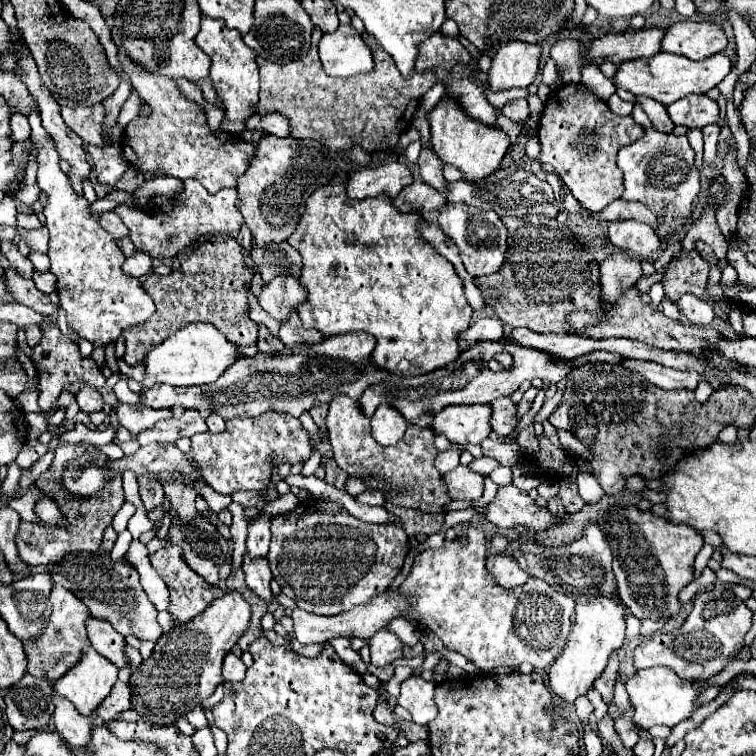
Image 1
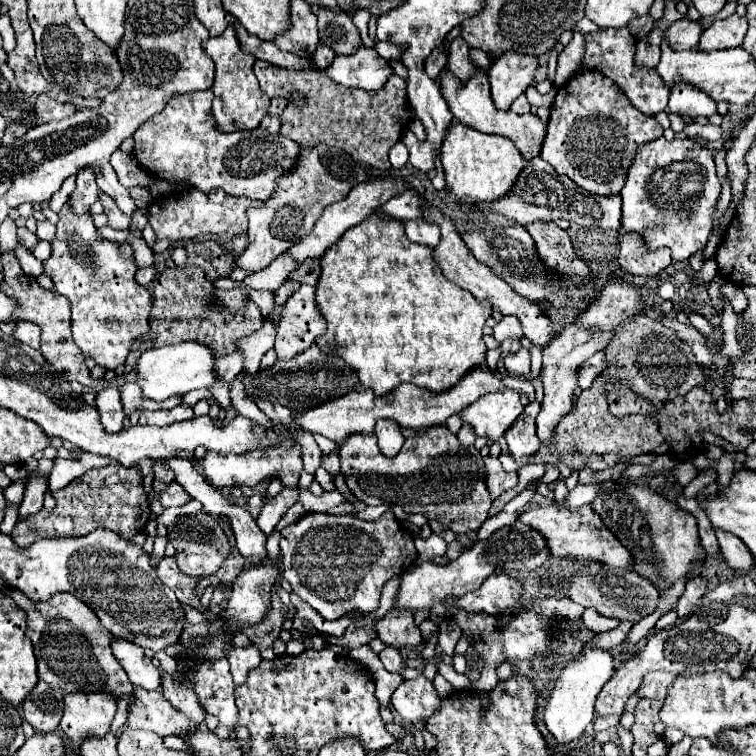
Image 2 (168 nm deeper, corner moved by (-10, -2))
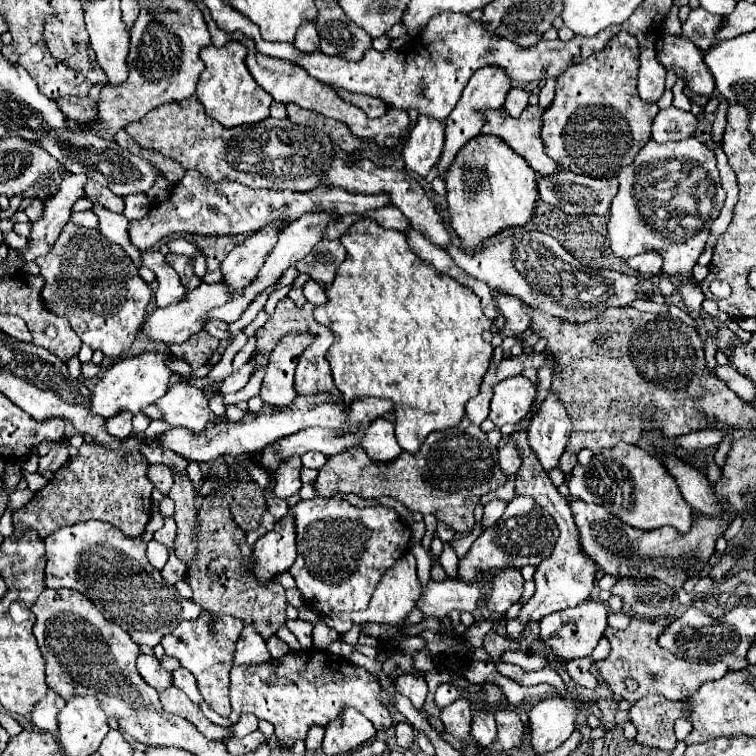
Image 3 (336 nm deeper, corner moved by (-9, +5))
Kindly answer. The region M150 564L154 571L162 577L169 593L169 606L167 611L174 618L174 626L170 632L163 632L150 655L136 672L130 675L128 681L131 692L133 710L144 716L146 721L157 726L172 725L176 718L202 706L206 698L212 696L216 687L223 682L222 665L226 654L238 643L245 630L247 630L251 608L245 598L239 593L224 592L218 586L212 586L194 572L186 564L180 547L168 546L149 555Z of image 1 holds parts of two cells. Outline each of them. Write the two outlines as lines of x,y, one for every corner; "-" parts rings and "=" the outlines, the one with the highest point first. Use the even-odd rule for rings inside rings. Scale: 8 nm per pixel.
168,546
159,549
157,552
149,555
150,564
154,571
162,577
169,593
169,606
167,611
174,618
174,625
184,624
195,619
202,612
207,611
216,599
220,599
225,595
224,590
218,586
212,586
194,572
192,567
186,564
183,552
180,547
=
228,593
214,600
207,611
188,623
163,632
150,655
128,681
133,710
157,726
172,725
176,718
202,706
223,682
222,665
226,654
238,643
251,618
251,608
239,593

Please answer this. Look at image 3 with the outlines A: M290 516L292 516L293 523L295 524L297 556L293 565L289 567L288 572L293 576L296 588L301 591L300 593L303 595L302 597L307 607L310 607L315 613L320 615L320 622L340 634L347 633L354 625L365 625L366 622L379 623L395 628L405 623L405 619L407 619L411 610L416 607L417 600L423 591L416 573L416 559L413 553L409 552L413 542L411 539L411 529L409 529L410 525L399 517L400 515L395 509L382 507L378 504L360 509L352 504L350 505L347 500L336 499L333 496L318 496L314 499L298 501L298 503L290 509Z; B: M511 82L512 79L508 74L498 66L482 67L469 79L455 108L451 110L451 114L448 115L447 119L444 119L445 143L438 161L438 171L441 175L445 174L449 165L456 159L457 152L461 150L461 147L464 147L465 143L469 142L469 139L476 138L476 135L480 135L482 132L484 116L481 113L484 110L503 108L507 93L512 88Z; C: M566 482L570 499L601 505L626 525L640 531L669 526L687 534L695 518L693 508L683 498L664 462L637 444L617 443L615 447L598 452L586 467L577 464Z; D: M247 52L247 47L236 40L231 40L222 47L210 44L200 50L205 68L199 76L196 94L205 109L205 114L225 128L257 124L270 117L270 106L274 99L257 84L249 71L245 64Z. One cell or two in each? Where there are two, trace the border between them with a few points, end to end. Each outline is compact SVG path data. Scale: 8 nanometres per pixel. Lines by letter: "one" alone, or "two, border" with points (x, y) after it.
A: two, border (408, 553), (401, 556), (380, 577), (368, 605), (363, 610), (320, 616)
B: one
C: one
D: one

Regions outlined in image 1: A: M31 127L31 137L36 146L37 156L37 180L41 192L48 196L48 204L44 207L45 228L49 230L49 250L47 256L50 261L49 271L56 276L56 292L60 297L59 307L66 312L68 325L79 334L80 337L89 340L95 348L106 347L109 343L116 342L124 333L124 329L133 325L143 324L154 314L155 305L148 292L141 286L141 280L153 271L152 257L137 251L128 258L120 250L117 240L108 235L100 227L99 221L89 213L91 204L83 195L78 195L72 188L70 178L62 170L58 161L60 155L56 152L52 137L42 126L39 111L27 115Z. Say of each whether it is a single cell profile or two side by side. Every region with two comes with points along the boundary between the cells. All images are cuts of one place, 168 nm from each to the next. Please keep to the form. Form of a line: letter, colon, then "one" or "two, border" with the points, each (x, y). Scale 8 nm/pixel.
A: two, border (126, 258), (121, 264), (121, 270), (125, 274), (140, 280)

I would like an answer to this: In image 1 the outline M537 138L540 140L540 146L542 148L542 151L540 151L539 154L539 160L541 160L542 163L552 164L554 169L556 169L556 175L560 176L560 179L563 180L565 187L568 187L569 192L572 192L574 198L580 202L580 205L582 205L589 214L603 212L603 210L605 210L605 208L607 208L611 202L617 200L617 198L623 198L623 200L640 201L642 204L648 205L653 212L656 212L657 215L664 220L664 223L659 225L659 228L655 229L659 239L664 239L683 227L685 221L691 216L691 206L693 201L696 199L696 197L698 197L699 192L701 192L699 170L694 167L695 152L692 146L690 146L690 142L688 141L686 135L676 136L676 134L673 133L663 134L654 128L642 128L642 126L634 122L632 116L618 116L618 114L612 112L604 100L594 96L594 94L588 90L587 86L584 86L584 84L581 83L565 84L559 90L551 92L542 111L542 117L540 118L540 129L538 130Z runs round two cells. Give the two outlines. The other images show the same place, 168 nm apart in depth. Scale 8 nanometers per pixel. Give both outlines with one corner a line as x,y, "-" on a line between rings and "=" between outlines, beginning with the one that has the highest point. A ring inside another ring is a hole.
565,84
551,92
544,105
537,137
542,148
539,160
552,164
556,175
589,214
603,212
624,191
623,172
616,163
618,151
643,134
644,129
632,116
618,116
584,84
=
643,128
644,134
629,146
620,149
616,158
618,168
623,172
623,200
640,201
648,205
653,212
664,220
659,228
655,229
659,239
664,239
681,229
685,221
691,216
691,206
693,201
701,192
699,170
694,167
694,150
686,135
676,136
676,134
663,134
654,128

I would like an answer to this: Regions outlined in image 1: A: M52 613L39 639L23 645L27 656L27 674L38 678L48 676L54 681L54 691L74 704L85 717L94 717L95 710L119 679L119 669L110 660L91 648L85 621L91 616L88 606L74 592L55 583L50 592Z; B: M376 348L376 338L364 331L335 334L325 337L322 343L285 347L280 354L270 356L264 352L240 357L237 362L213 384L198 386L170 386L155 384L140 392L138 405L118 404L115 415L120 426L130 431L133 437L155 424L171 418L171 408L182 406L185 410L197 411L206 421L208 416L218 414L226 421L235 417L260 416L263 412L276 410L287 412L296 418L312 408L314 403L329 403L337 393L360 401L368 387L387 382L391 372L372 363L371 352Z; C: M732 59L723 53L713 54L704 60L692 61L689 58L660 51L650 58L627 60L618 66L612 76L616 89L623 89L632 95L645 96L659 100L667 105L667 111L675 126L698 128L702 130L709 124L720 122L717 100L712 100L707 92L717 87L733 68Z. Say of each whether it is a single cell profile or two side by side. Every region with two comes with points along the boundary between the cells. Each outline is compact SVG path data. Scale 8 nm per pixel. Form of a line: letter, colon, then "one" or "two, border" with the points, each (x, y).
A: two, border (90, 647), (86, 646), (80, 652), (80, 657), (76, 662), (54, 681)
B: two, border (138, 405), (154, 408), (169, 409)
C: two, border (706, 94), (685, 95), (667, 105)

